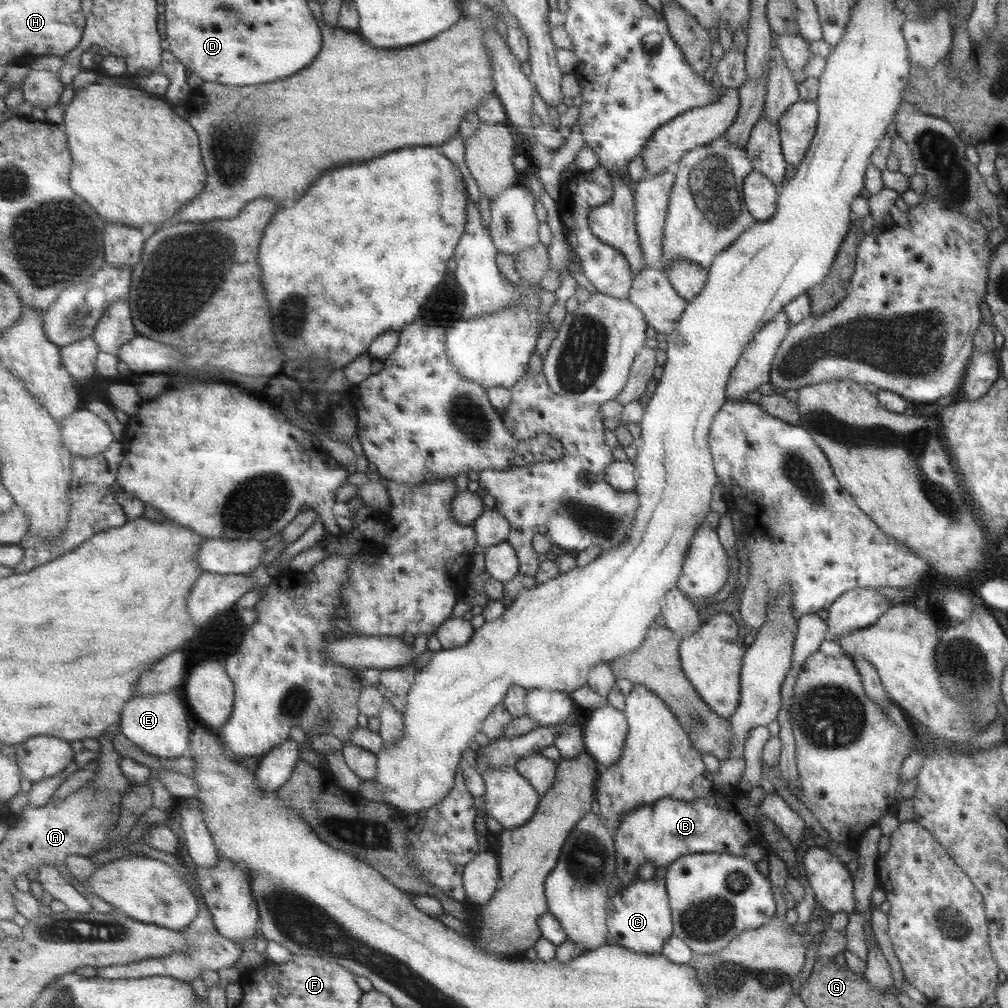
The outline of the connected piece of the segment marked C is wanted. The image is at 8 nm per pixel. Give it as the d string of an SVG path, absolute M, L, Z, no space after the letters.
M654 875L650 880L634 881L620 892L613 892L607 906L607 925L609 936L616 940L616 944L647 955L660 953L666 940L673 935L665 879Z

